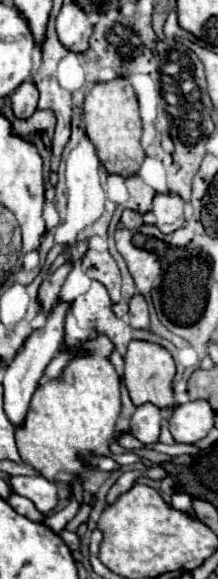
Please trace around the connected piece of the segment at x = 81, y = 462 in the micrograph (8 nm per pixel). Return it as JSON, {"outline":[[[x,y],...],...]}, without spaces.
{"outline":[[[100,335],[96,341],[82,343],[82,347],[90,351],[90,357],[72,359],[58,379],[36,389],[26,419],[16,429],[22,461],[52,483],[56,483],[58,473],[80,477],[92,467],[88,459],[94,457],[111,457],[118,463],[120,460],[120,465],[142,462],[147,467],[157,466],[131,451],[120,455],[110,453],[114,425],[120,415],[120,377],[108,361],[114,343],[106,335]]]}

